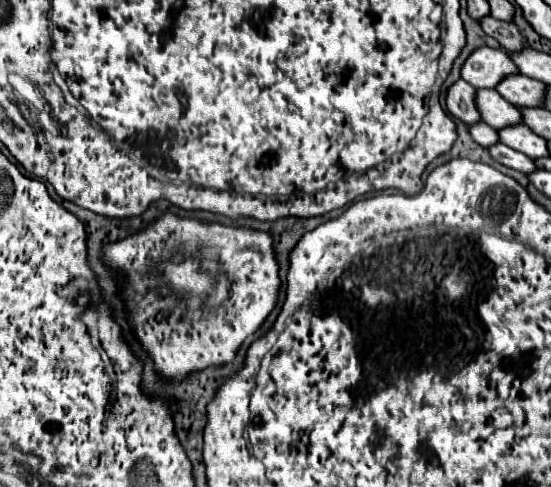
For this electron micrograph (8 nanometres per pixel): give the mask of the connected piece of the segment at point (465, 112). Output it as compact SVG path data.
M459 78L447 90L447 110L465 124L479 122L479 112L475 108L475 88Z

